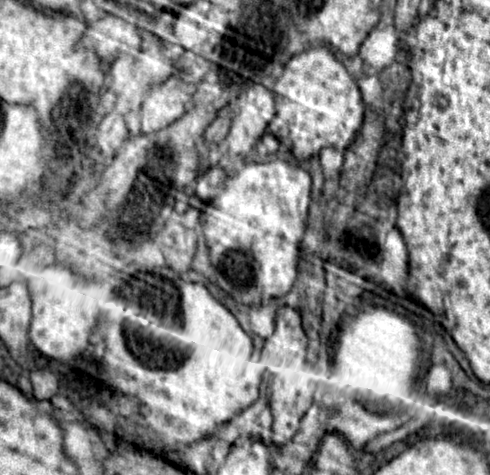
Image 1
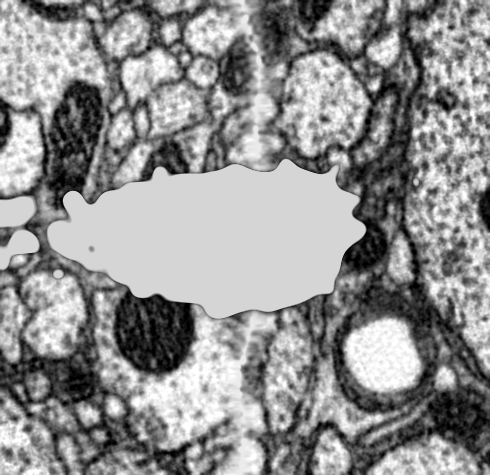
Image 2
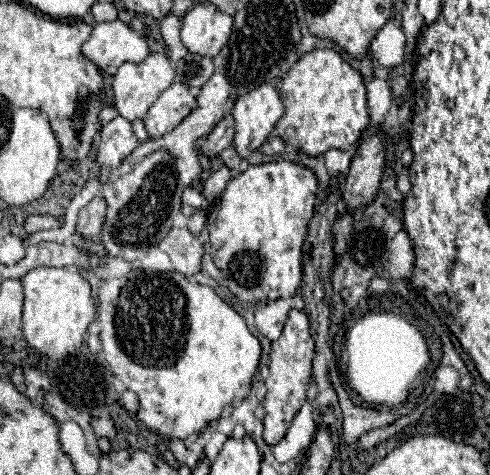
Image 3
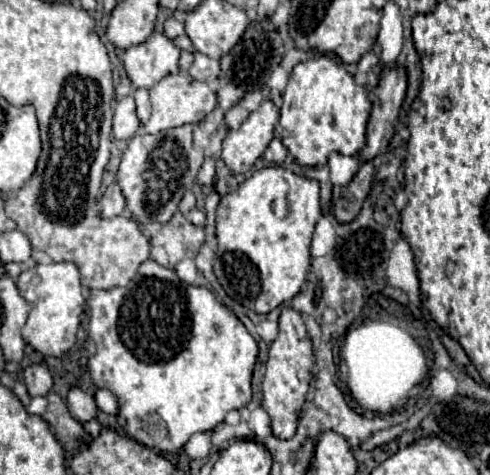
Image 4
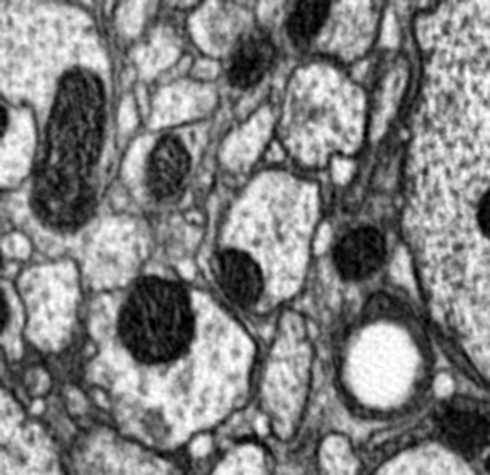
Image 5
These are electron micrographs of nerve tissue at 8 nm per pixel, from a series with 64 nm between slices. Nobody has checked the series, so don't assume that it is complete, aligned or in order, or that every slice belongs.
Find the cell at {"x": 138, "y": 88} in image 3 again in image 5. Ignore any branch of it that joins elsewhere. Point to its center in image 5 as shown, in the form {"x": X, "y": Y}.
{"x": 160, "y": 50}

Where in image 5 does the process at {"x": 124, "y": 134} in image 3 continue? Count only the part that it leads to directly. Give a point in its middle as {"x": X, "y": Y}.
{"x": 128, "y": 121}

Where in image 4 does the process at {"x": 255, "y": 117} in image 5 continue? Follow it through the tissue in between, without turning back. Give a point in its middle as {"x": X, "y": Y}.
{"x": 242, "y": 148}

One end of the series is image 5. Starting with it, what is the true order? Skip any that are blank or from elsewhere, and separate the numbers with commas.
5, 4, 2, 1, 3

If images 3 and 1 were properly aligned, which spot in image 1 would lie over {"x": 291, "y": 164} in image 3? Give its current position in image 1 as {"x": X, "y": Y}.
{"x": 284, "y": 161}

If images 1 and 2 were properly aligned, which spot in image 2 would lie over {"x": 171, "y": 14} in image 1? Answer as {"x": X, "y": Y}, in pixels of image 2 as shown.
{"x": 178, "y": 22}

